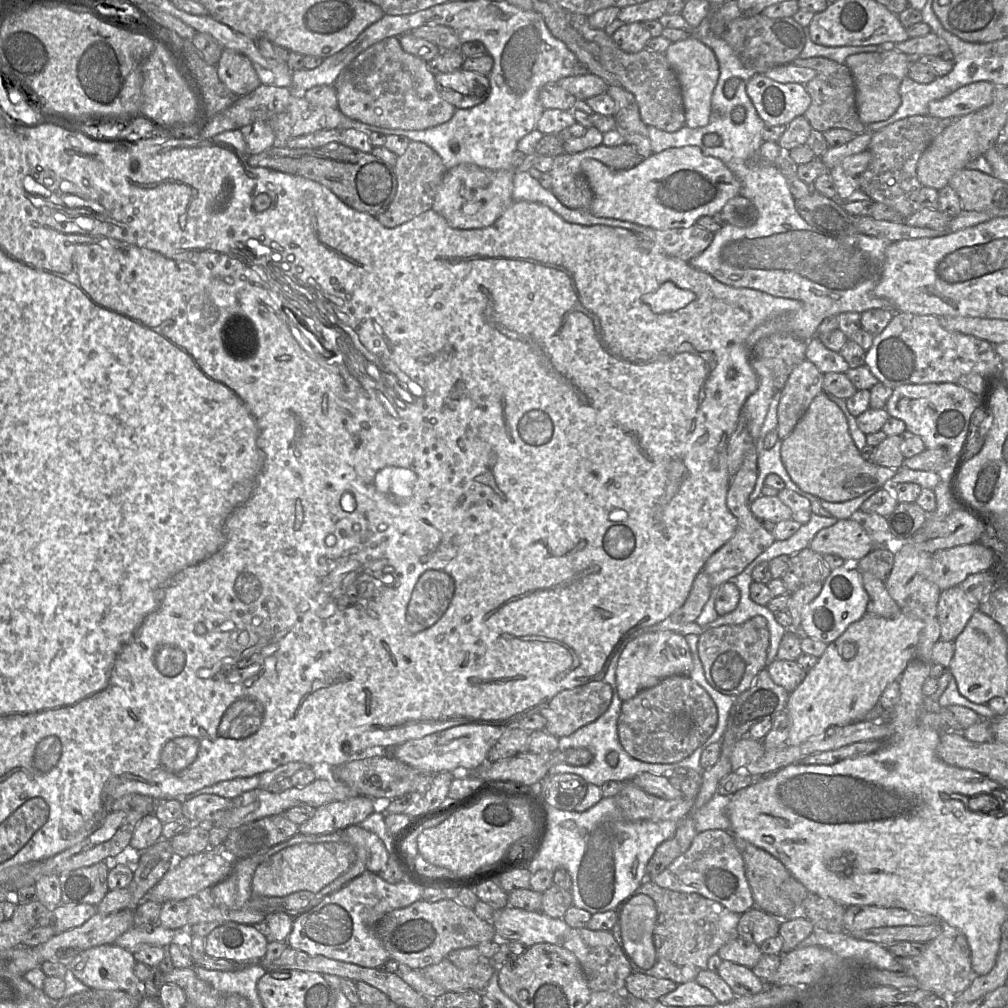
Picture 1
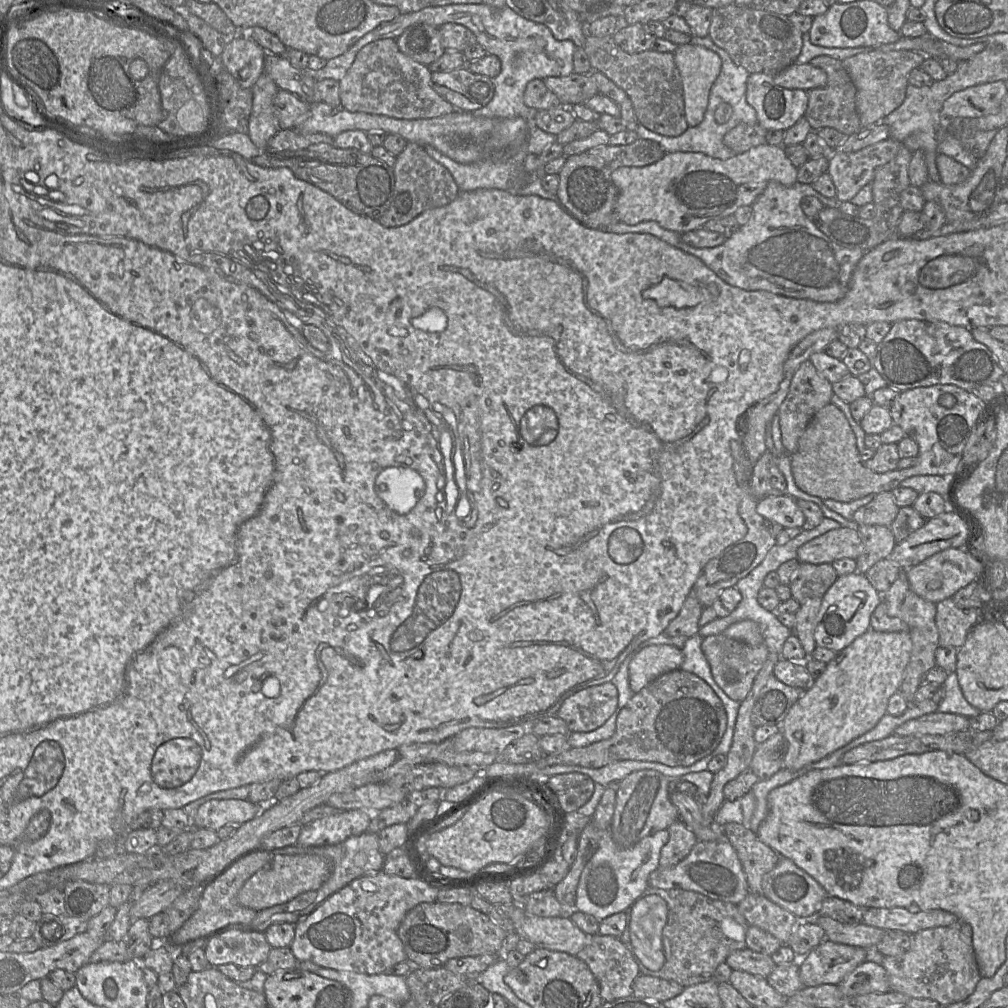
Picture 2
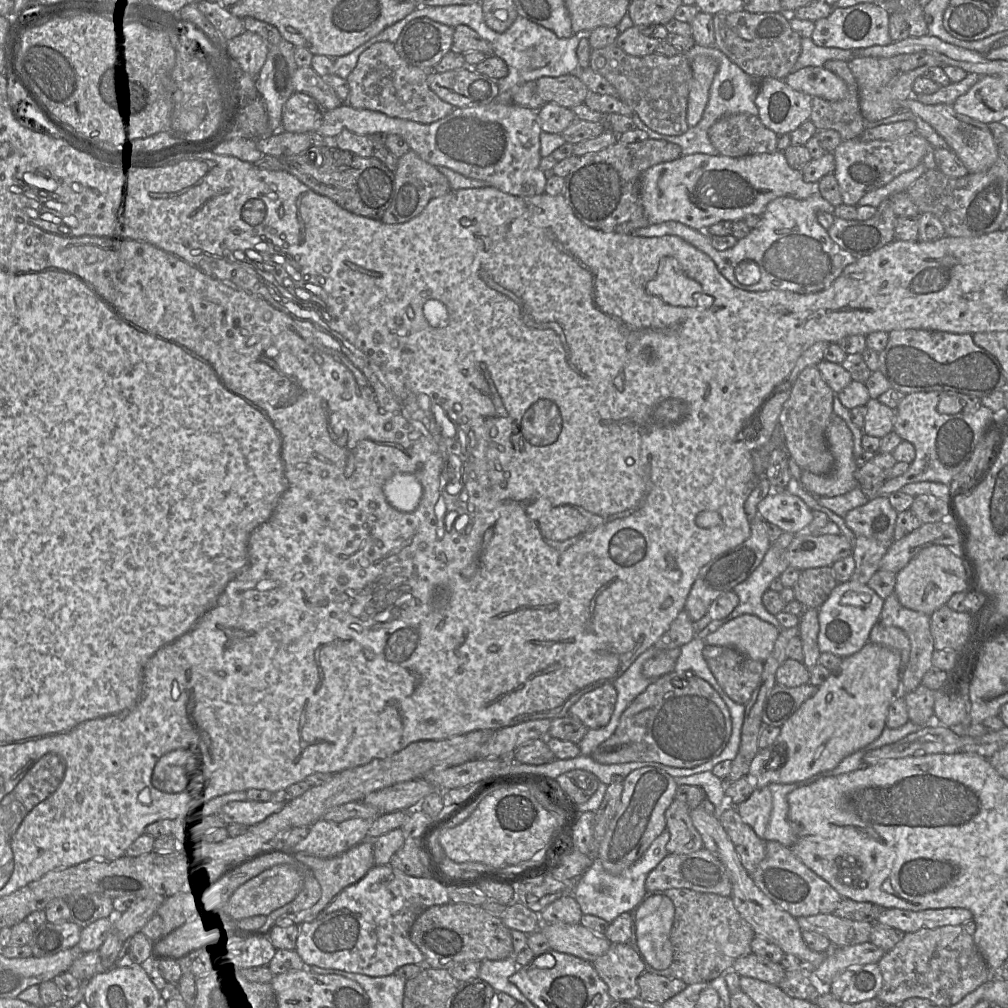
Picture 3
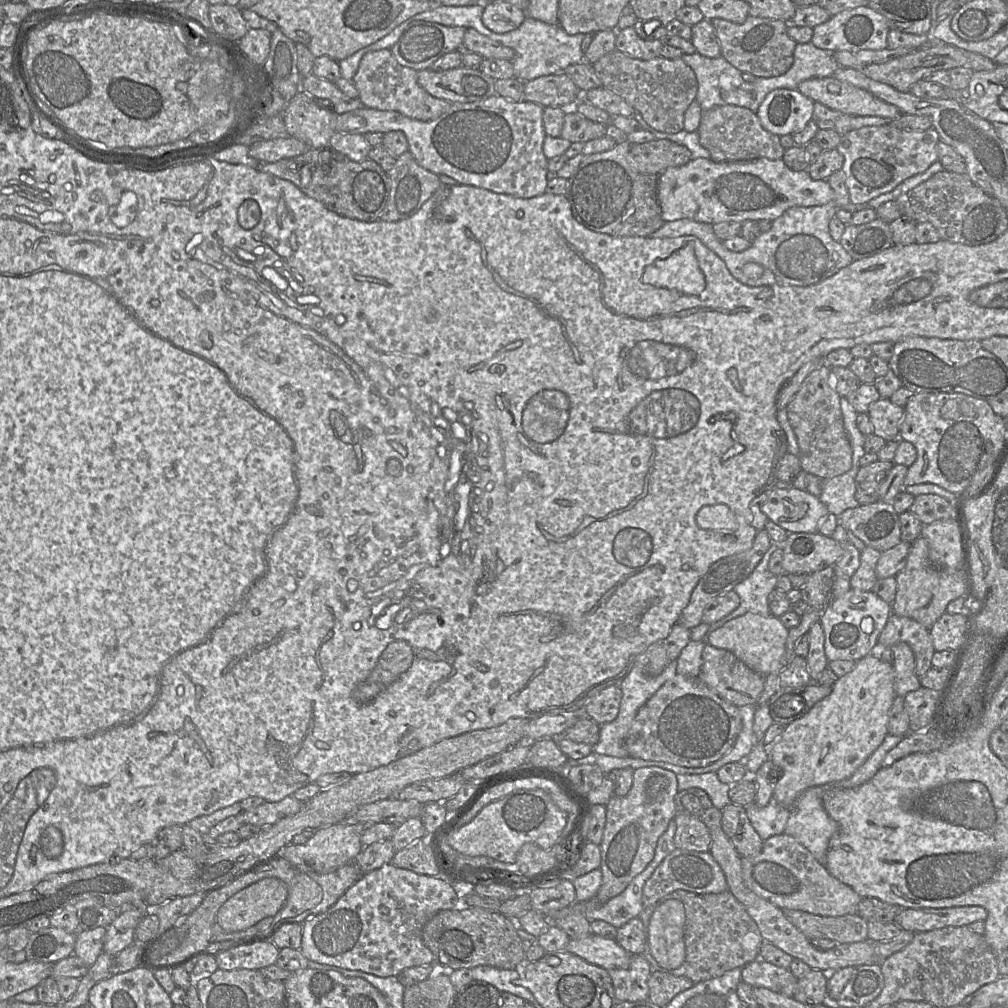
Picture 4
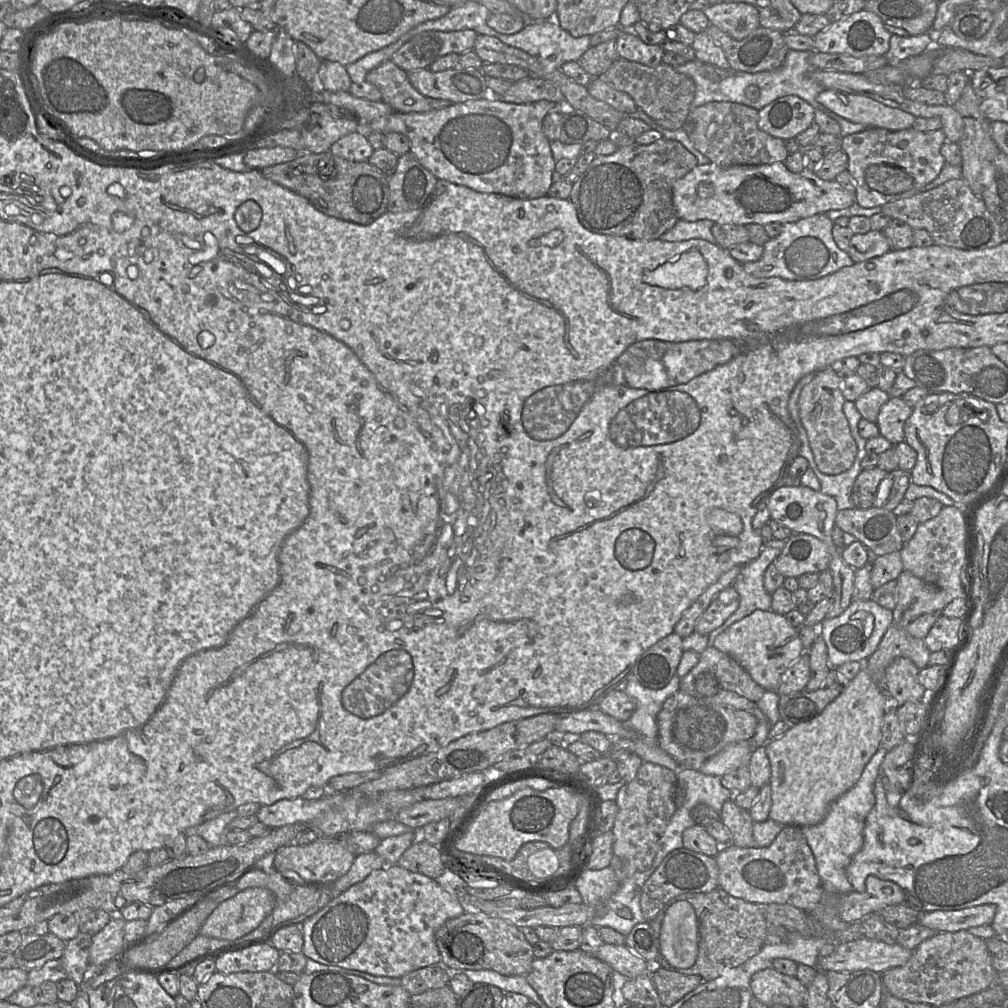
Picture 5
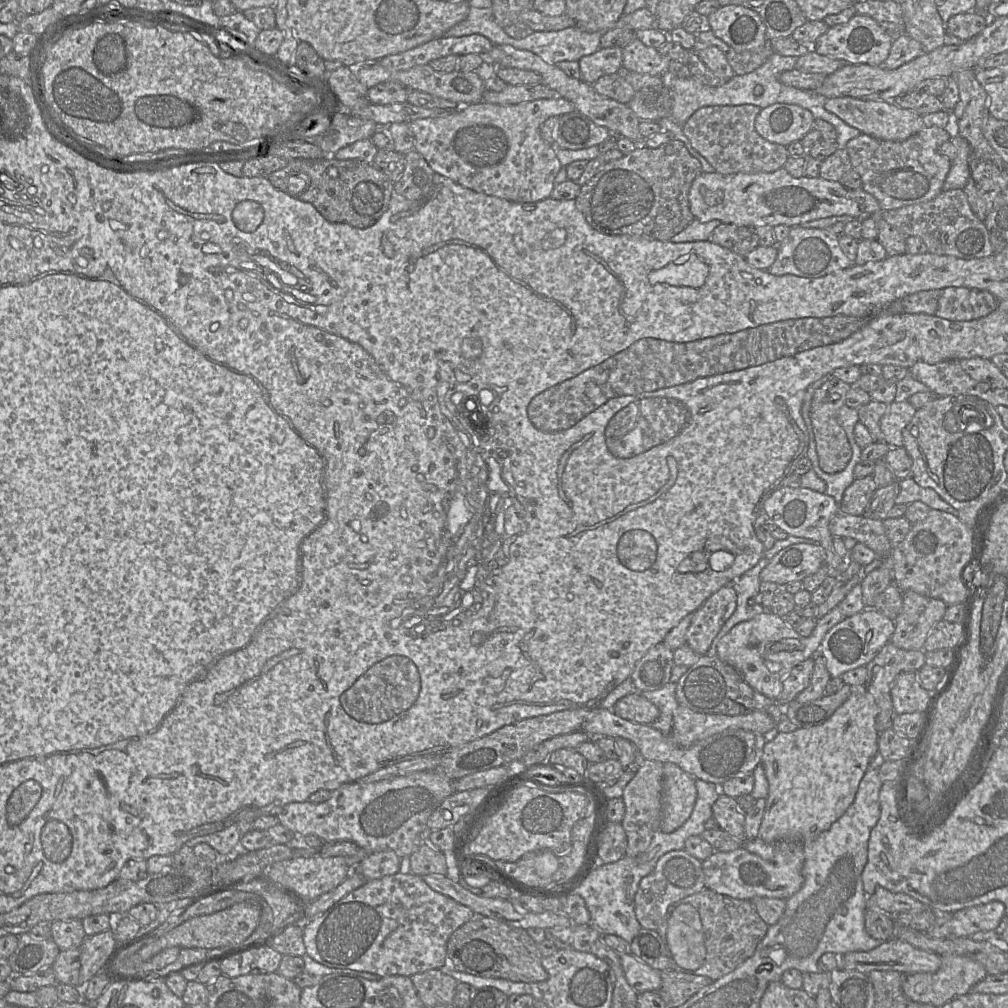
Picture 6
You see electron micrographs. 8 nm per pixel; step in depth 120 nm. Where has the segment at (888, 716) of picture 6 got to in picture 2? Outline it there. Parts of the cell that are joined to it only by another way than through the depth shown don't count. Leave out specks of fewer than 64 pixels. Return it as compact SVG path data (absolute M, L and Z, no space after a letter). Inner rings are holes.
M901 570L898 578L882 595L889 616L896 617L907 623L912 640L912 651L906 666L900 691L908 703L912 703L919 686L924 682L926 673L936 666L935 652L939 647L939 632L936 626L936 604L928 601L912 591L906 571Z

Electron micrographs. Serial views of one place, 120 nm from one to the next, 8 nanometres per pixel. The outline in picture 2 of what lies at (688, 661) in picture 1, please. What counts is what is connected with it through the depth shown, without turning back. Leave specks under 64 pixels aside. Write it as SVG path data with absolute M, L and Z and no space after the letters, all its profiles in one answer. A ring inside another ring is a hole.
M666 644L651 645L632 653L629 664L629 685L639 692L660 675L680 669L682 650Z

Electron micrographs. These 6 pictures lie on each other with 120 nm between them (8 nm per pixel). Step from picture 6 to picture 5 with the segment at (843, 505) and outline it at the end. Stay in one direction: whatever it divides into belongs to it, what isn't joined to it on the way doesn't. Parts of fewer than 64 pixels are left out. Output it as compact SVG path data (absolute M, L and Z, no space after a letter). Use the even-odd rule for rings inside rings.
M878 466L864 469L857 476L851 492L854 508L868 509L874 506L878 486L888 476L888 472Z

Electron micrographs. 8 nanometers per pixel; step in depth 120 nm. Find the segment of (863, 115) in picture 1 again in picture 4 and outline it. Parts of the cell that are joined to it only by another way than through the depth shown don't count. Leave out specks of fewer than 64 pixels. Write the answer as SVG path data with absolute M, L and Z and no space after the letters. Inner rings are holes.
M938 43L912 50L906 55L896 57L883 64L870 64L863 67L862 72L874 81L890 85L900 92L910 92L912 86L938 70L951 70L966 66L966 51L953 45Z

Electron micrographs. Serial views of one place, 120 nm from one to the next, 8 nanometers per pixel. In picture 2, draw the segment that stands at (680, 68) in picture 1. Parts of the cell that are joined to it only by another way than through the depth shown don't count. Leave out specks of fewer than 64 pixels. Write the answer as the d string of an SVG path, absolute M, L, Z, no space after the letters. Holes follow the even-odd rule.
M691 43L678 45L673 55L683 83L686 121L695 127L704 119L710 90L721 71L721 58Z

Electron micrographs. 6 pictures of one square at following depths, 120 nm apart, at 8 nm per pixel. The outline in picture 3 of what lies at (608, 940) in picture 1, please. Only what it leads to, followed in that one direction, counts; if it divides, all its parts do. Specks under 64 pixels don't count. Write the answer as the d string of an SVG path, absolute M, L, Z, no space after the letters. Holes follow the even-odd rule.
M611 943L607 952L593 961L592 965L607 984L609 995L614 1001L640 997L637 979L645 972L645 965L630 944Z

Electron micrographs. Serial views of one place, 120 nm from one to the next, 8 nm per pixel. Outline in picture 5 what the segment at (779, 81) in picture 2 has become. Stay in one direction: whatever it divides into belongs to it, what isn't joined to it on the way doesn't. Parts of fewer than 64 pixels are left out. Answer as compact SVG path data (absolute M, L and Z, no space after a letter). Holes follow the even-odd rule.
M824 89L817 101L831 111L851 122L867 128L884 128L900 131L912 128L916 117L898 108L887 106L870 97L838 90Z

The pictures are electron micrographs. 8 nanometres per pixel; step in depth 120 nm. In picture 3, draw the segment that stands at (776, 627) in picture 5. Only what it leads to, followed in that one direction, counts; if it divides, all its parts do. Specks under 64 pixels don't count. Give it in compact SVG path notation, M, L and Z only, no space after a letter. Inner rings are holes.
M744 614L725 623L705 639L708 645L732 647L744 656L765 662L780 631L755 615Z

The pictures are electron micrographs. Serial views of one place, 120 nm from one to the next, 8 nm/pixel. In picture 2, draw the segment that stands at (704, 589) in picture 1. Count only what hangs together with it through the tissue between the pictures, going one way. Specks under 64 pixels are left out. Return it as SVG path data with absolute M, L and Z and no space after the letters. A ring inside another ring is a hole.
M692 588L678 615L670 621L663 633L669 637L685 636L690 638L694 636L700 628L698 623L702 611L703 607Z

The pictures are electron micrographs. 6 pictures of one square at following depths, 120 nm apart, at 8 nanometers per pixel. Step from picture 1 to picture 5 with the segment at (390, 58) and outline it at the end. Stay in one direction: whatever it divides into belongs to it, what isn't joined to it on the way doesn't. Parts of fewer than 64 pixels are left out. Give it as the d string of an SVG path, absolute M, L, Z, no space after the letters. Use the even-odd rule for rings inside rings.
M386 60L369 71L365 81L375 85L382 94L382 101L396 112L429 112L453 104L448 100L426 97L410 83L407 72Z

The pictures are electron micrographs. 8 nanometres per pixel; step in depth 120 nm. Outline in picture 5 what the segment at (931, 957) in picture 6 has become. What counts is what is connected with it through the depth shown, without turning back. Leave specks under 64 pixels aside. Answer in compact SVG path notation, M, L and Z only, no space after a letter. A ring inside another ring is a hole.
M864 936L854 941L836 944L836 949L830 956L819 958L819 971L872 970L882 974L888 969L906 964L913 953L896 942L885 943Z

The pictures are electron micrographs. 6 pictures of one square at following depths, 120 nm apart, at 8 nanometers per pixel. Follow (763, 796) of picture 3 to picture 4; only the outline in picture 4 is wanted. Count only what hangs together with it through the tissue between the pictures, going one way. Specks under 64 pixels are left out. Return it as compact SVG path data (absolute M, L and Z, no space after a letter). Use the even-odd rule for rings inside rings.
M772 797L768 805L758 806L755 802L745 807L747 817L760 838L768 838L784 833L790 810L782 807Z

